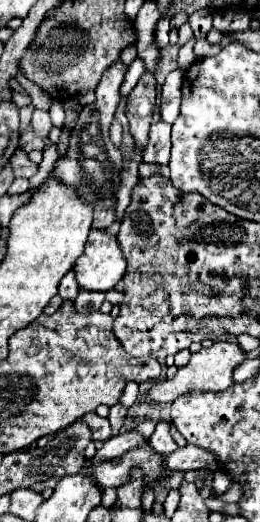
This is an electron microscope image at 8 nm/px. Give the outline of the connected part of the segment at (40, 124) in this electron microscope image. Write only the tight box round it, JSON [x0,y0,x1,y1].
[33,110,53,138]

